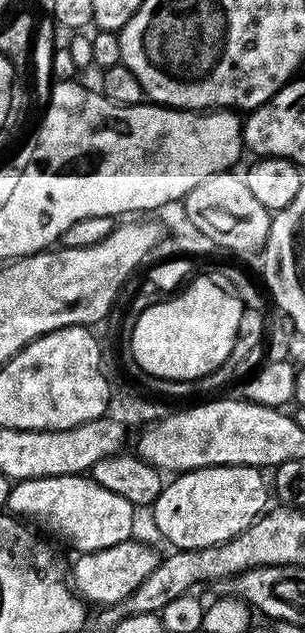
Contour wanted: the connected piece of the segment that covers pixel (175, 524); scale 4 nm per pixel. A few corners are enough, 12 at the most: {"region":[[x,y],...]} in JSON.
{"region":[[254,466],[177,473],[152,503],[176,550],[222,545],[269,509]]}

